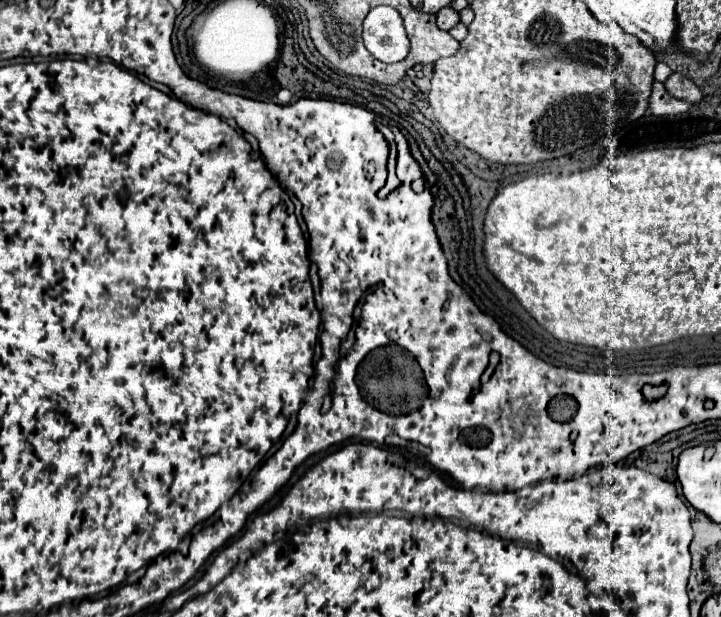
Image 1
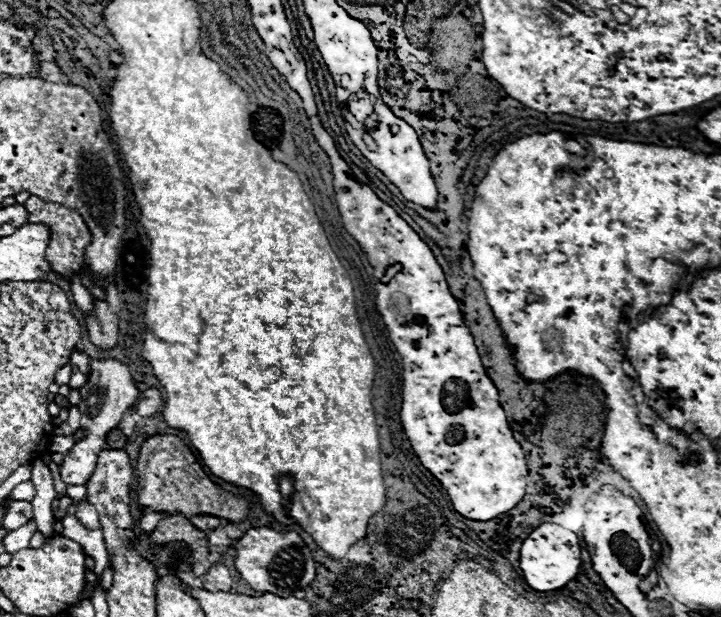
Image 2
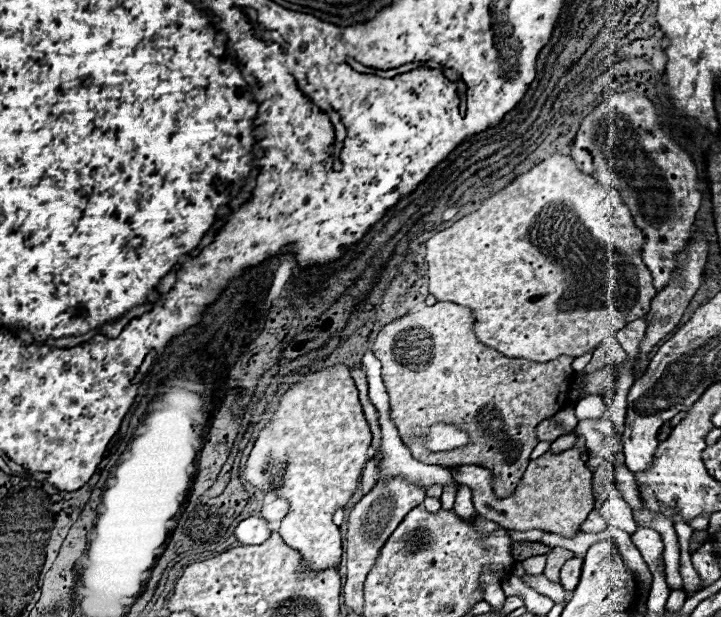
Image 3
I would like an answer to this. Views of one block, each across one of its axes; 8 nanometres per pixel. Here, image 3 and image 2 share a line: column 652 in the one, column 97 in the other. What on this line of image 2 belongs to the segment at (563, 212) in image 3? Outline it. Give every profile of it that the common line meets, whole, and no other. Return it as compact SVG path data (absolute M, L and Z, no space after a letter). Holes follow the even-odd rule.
M30 196L24 206L28 208L30 212L30 222L40 222L40 224L48 224L48 228L52 228L52 244L48 244L48 260L52 264L52 270L70 278L72 270L78 270L82 274L82 282L84 286L90 290L92 296L100 298L100 300L106 300L106 294L98 288L98 286L92 286L90 284L90 276L82 270L82 262L84 262L84 244L88 246L90 242L90 236L88 236L88 228L84 226L84 220L82 216L76 212L76 210L70 210L62 204L56 204L56 202L44 202L36 196ZM84 230L84 232L82 232ZM86 234L86 236L82 236Z

